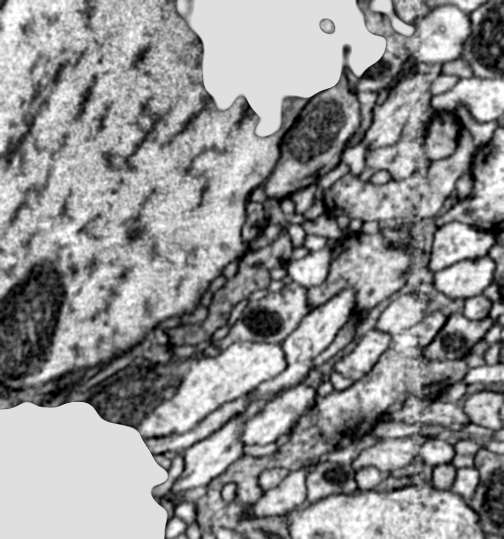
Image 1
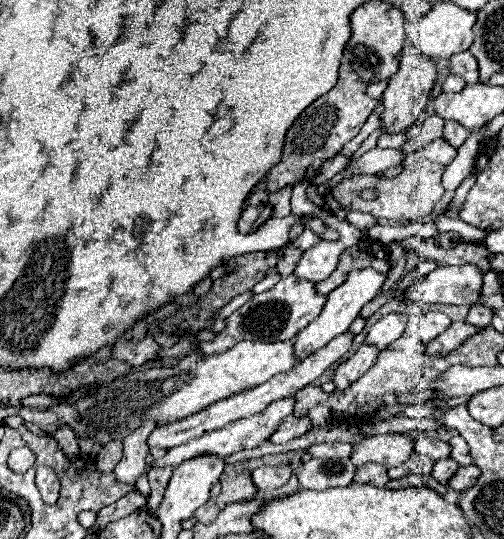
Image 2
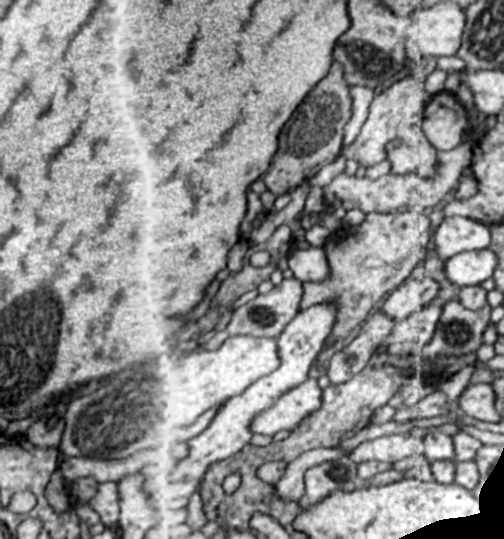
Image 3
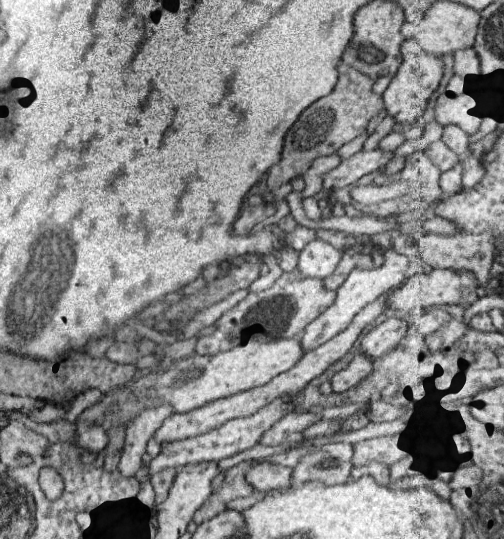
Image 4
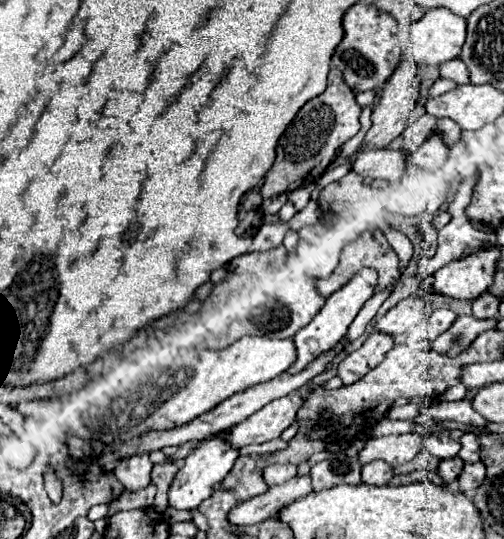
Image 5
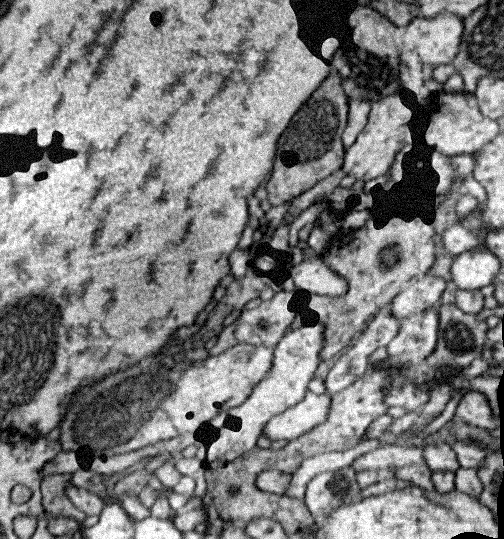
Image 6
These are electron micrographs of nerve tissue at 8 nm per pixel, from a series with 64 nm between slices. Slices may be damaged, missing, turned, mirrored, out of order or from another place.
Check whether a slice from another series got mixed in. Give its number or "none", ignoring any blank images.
none

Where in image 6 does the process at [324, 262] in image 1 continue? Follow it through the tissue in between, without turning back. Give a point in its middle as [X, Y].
[312, 277]

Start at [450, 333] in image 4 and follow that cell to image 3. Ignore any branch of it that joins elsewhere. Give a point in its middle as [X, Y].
[459, 333]

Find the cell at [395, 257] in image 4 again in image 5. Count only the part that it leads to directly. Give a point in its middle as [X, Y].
[328, 329]

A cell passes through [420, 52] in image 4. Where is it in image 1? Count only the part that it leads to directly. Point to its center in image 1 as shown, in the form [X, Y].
[389, 117]

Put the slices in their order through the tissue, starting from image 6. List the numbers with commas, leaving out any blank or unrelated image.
6, 3, 1, 5, 2, 4

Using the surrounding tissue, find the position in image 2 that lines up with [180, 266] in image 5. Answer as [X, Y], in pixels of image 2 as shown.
[187, 262]

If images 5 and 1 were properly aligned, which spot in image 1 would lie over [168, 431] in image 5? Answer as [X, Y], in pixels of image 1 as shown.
[161, 435]

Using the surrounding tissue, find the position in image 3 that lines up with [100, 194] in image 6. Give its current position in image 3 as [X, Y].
[101, 201]

